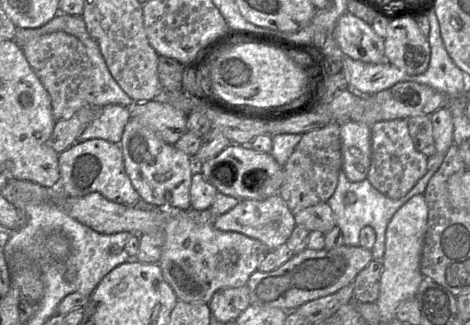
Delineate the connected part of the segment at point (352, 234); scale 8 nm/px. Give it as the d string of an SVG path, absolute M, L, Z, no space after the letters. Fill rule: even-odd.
M436 152L431 157L428 157L428 159L430 159L430 163L432 163L432 169L430 171L428 171L427 169L427 173L421 179L418 180L415 186L404 197L400 199L391 199L385 196L380 191L375 189L367 178L359 182L350 181L346 177L343 169L341 169L339 172L337 187L333 195L329 198L326 203L330 206L333 211L336 225L340 228L342 232L344 244L348 246L358 246L360 230L364 226L371 226L376 233L376 239L371 249L372 258L377 261L382 261L385 250L386 228L389 221L391 220L395 212L408 200L410 200L417 194L424 194L429 179L440 167L445 155L446 154L440 154ZM347 192L352 192L355 194L356 201L354 203L344 203L344 197Z

